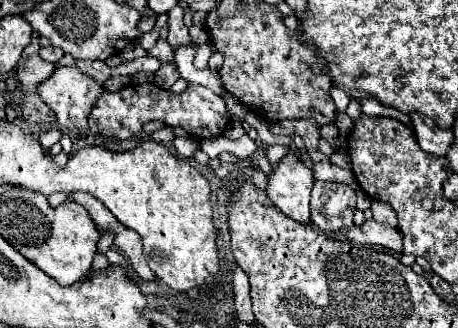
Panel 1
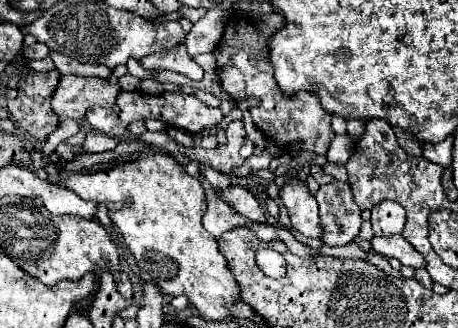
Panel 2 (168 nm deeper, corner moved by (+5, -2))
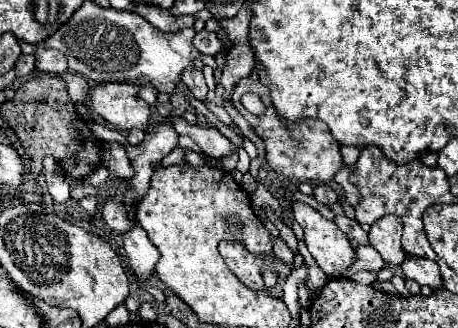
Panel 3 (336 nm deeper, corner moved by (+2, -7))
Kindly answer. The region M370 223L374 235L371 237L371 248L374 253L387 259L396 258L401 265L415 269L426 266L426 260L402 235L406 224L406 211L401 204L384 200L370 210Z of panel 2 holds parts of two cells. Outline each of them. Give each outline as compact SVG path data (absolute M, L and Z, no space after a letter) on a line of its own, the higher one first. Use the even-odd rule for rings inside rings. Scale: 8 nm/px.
M384 200L370 210L370 223L374 235L385 236L402 233L406 224L406 211L401 204Z
M402 233L373 235L370 244L374 253L381 254L387 259L396 258L397 261L401 261L401 265L415 269L422 269L426 266L425 258L405 240Z

